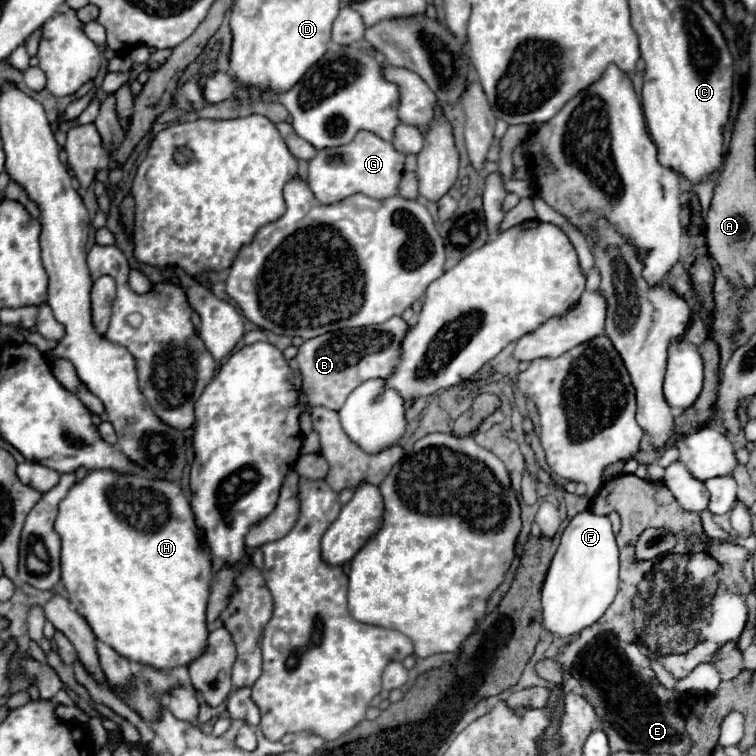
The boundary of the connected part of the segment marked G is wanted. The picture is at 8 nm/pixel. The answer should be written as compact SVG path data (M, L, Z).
M360 132L356 138L338 148L324 148L308 166L308 186L320 204L336 204L352 194L366 194L376 200L392 198L398 194L406 156L400 154L390 142L384 142L372 132Z

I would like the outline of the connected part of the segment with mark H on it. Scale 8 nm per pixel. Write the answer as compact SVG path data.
M92 470L86 474L86 478L78 484L74 484L68 492L68 496L60 502L60 512L54 524L54 530L62 538L62 584L68 590L68 600L72 608L86 618L96 638L108 646L112 646L120 656L128 658L130 662L142 662L150 664L160 670L172 670L180 666L188 666L192 658L198 658L204 652L204 646L208 644L208 626L206 626L206 604L210 594L210 582L214 578L212 568L212 556L210 550L206 552L206 544L202 540L202 532L196 526L196 518L190 508L190 500L182 494L178 484L166 482L166 480L148 480L138 474L118 474L110 470Z

